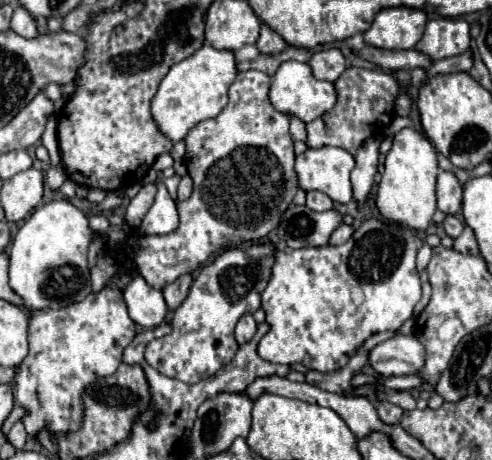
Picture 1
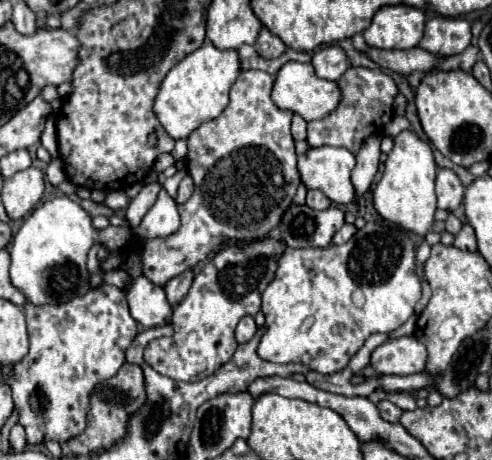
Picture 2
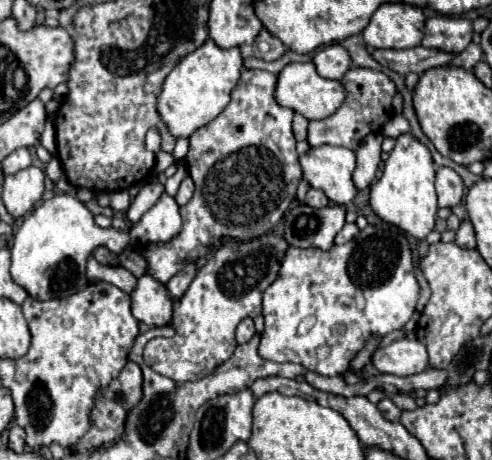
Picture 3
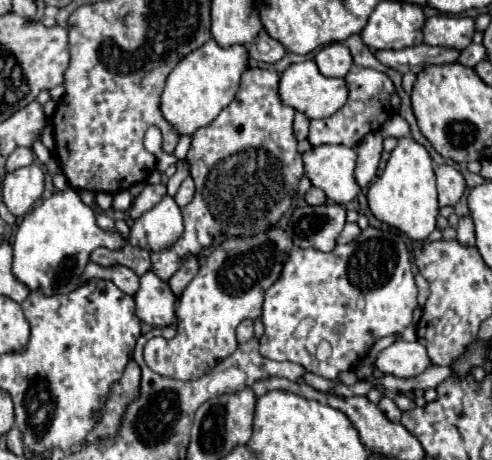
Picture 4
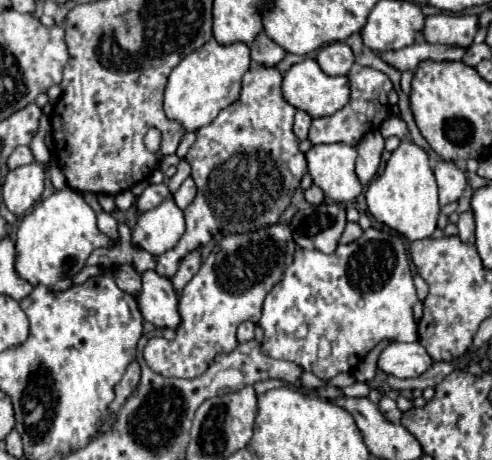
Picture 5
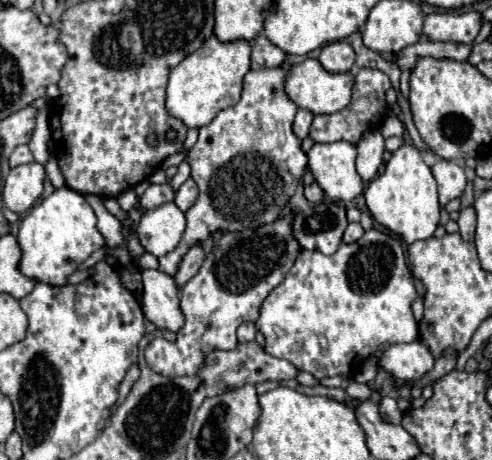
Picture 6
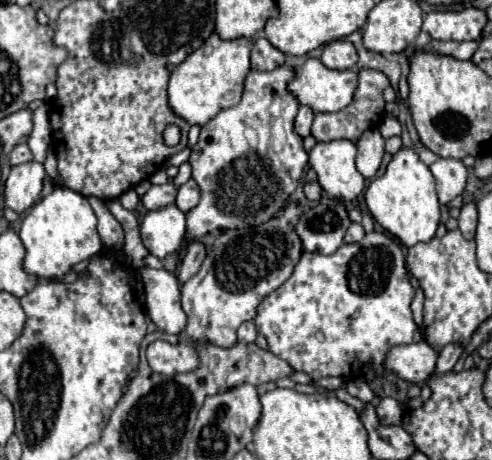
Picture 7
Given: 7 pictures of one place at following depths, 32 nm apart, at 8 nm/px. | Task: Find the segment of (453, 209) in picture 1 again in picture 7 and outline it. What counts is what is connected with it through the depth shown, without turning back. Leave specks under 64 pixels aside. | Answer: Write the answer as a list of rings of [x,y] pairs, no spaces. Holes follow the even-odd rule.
[[[440,158],[430,166],[430,170],[436,180],[440,204],[448,204],[450,200],[454,200],[456,196],[460,196],[464,192],[468,172],[462,162],[450,160],[450,158]]]

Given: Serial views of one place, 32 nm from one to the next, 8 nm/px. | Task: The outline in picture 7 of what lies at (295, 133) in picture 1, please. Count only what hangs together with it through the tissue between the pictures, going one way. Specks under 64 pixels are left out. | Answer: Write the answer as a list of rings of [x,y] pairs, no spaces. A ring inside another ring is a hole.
[[[300,106],[298,110],[298,116],[296,116],[296,122],[294,122],[294,130],[298,136],[306,138],[310,134],[310,126],[312,126],[312,120],[314,120],[314,112],[310,108],[304,108]]]

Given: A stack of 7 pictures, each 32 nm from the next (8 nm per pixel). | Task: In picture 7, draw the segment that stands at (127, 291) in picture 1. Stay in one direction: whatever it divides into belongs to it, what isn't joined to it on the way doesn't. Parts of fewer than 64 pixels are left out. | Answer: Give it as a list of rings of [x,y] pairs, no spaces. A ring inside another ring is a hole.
[[[142,268],[144,282],[144,312],[164,332],[180,334],[186,324],[186,314],[180,306],[180,286],[174,274],[166,270]]]

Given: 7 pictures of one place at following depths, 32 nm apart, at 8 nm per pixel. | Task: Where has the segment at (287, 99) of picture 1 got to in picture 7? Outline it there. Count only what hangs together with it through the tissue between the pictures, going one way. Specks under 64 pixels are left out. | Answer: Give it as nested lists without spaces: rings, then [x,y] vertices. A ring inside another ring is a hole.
[[[308,58],[302,66],[294,68],[294,78],[288,82],[288,92],[298,100],[302,106],[310,106],[314,112],[338,112],[346,108],[352,102],[356,90],[356,72],[344,70],[344,72],[332,72],[330,68],[324,68],[318,58]]]

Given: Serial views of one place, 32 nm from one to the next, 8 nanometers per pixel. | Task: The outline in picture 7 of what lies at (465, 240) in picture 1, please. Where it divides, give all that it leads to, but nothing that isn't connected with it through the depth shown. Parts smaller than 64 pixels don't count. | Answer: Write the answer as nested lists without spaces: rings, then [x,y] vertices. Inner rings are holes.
[[[468,202],[462,206],[460,210],[460,218],[458,218],[458,224],[460,224],[460,232],[466,240],[472,240],[474,234],[476,234],[476,202]]]

